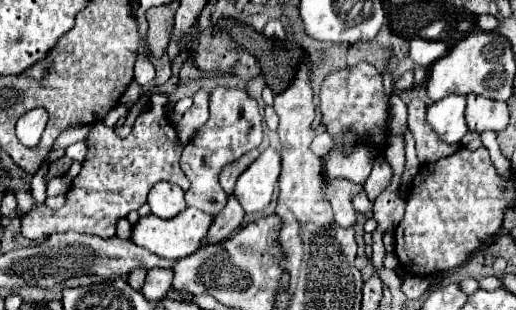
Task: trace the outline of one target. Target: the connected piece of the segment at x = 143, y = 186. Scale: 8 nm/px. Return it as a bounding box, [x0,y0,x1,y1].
[22,95,190,239]

